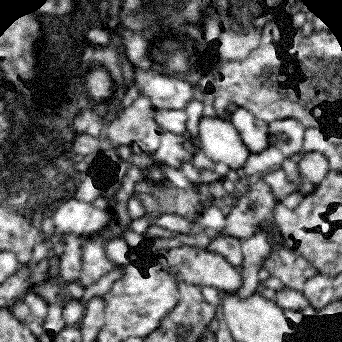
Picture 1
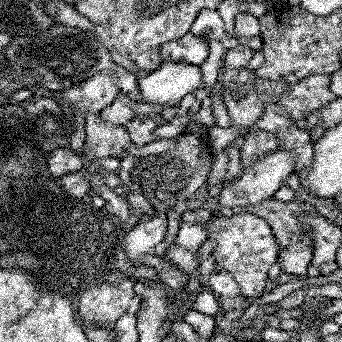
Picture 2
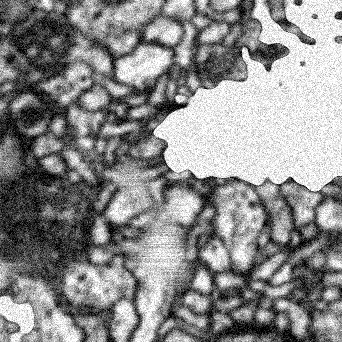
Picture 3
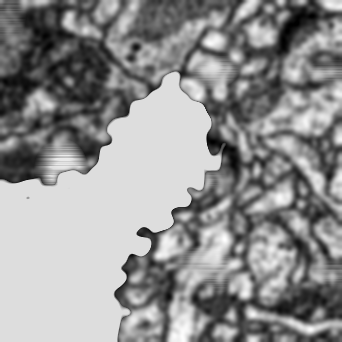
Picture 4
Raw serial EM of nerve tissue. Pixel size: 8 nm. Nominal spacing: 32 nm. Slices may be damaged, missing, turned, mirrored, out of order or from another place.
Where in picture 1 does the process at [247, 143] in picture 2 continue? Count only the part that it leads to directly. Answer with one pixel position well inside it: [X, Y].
[229, 249]

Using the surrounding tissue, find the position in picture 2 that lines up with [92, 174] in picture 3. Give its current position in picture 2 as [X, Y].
[118, 199]

